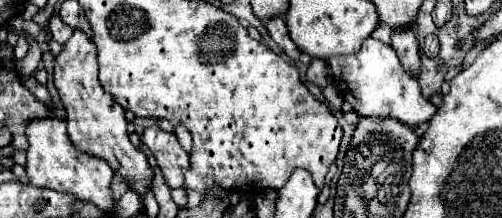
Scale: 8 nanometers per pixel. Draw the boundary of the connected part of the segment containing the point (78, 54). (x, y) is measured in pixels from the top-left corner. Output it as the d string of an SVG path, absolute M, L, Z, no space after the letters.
M75 30L73 36L63 44L59 56L55 56L55 88L59 92L61 104L67 112L67 132L77 150L91 154L95 158L103 158L111 170L125 178L131 190L145 198L145 192L151 188L153 170L141 150L137 150L129 142L127 120L123 108L107 94L97 78L97 50L95 44L81 32Z

